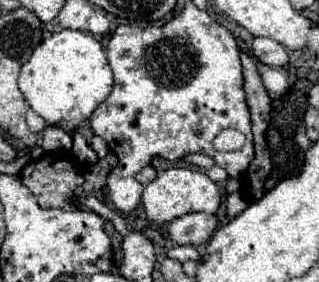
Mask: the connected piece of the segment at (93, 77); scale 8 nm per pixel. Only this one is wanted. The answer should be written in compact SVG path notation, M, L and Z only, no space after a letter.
M61 30L43 40L31 60L21 68L19 90L35 114L49 126L73 132L77 120L89 118L93 110L111 94L113 74L101 44L79 30Z

